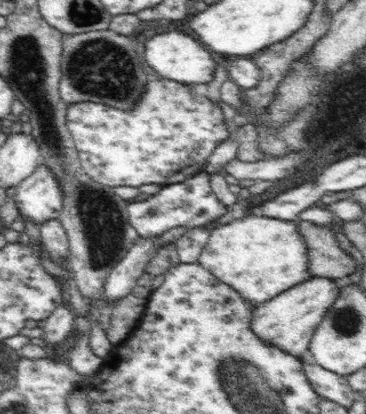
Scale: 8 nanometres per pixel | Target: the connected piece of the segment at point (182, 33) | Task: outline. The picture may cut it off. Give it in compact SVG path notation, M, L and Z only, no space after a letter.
M185 27L183 30L161 31L160 34L151 35L145 42L144 59L150 68L160 77L183 83L195 85L208 83L213 80L215 60L209 50L197 41L193 34Z

